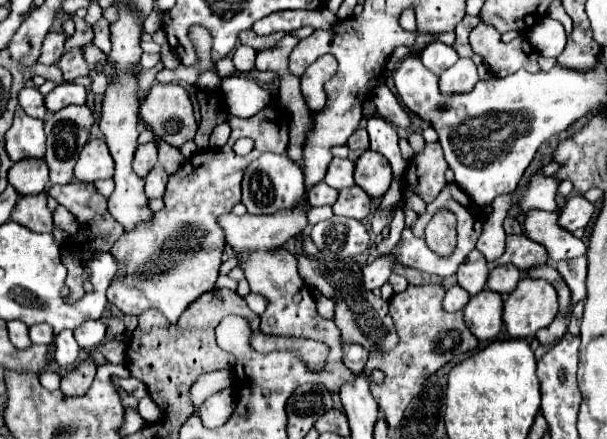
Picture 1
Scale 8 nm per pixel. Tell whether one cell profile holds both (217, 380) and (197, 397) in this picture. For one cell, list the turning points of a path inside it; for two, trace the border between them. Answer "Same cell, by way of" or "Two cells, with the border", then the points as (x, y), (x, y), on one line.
Same cell, by way of (207, 387)

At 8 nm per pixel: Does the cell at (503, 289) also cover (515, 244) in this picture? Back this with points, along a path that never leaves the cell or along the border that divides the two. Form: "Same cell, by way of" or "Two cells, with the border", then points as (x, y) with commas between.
Two cells, with the border (492, 266), (512, 264), (519, 269), (519, 272), (521, 272), (522, 275)

